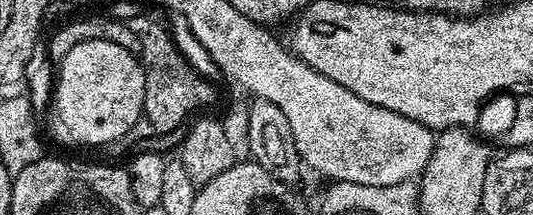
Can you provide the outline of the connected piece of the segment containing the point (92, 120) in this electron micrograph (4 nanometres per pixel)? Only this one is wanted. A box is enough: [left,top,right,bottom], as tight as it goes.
[56,40,145,146]

